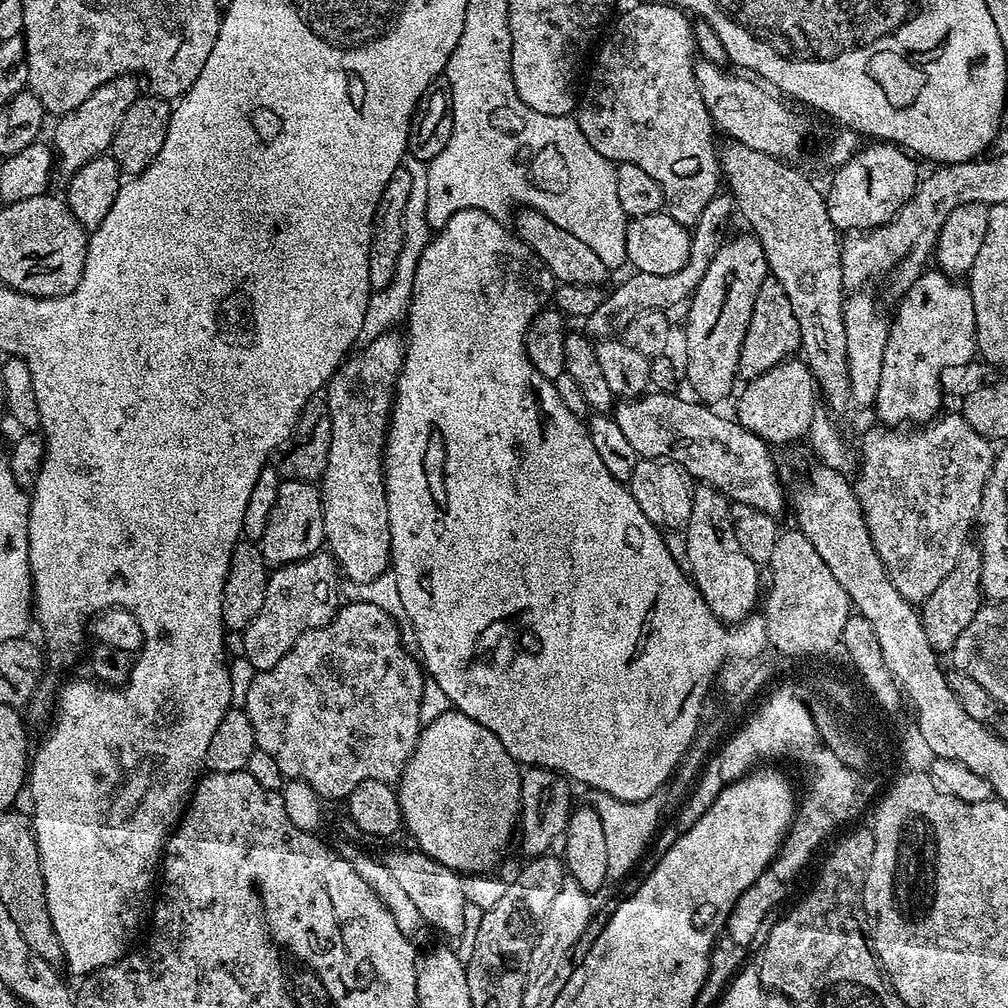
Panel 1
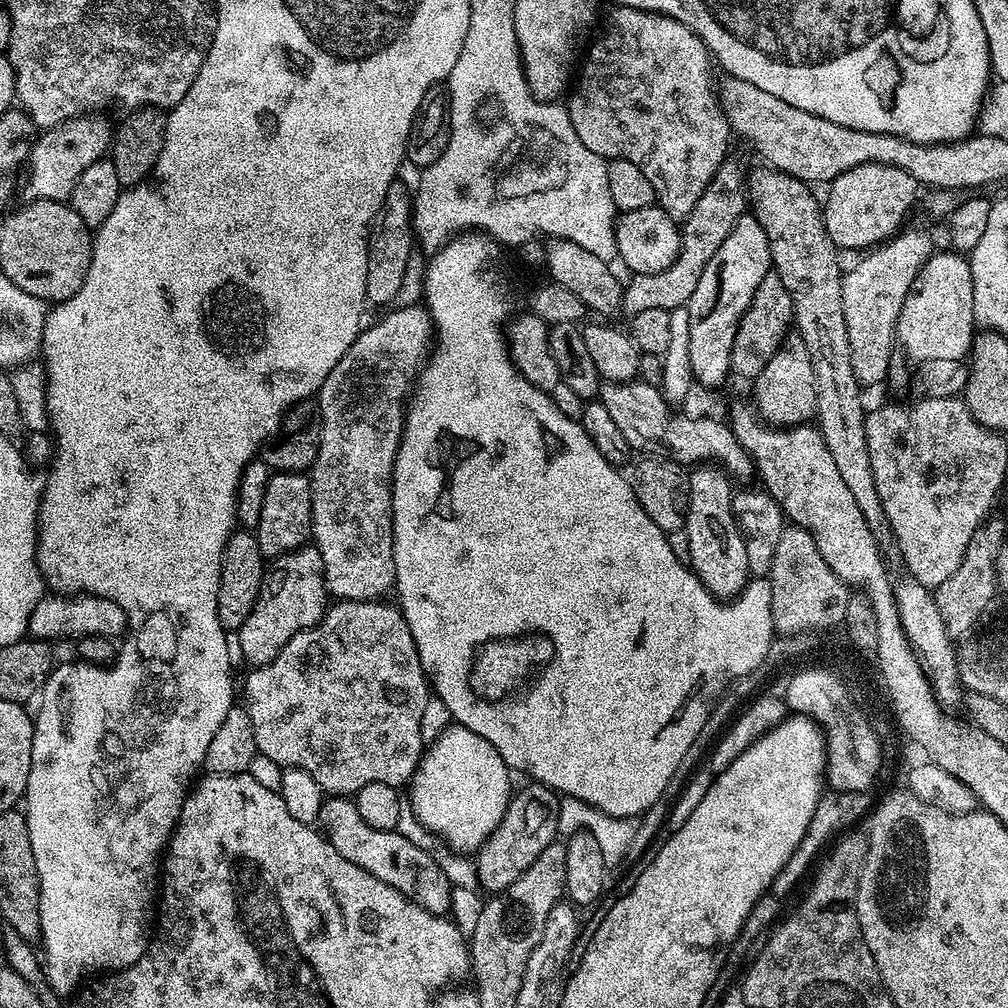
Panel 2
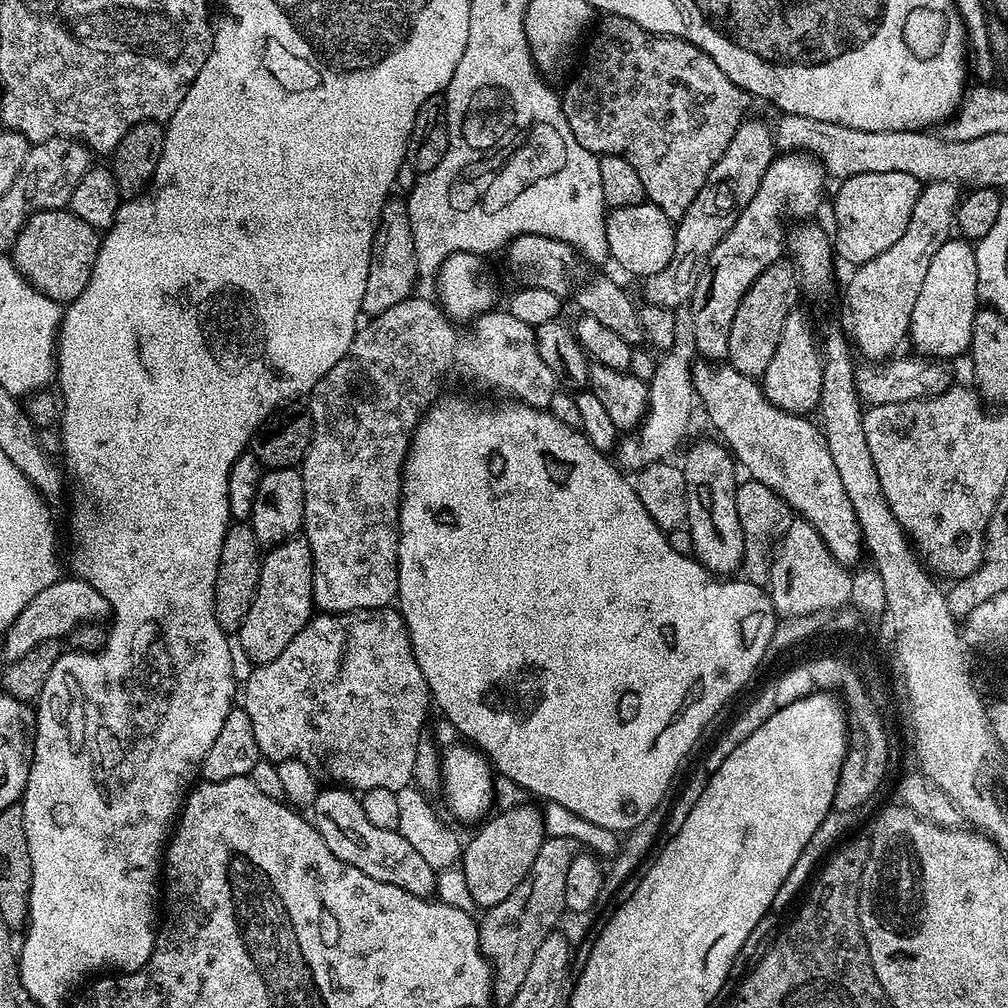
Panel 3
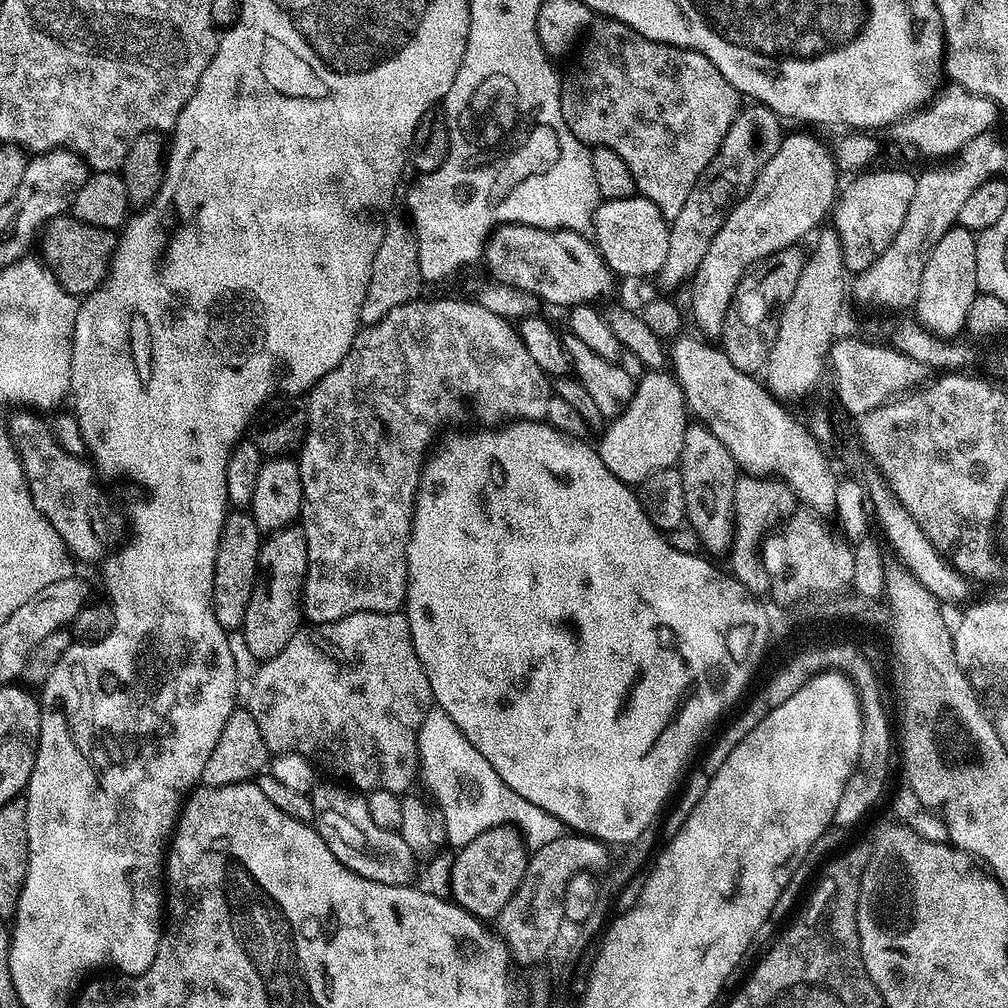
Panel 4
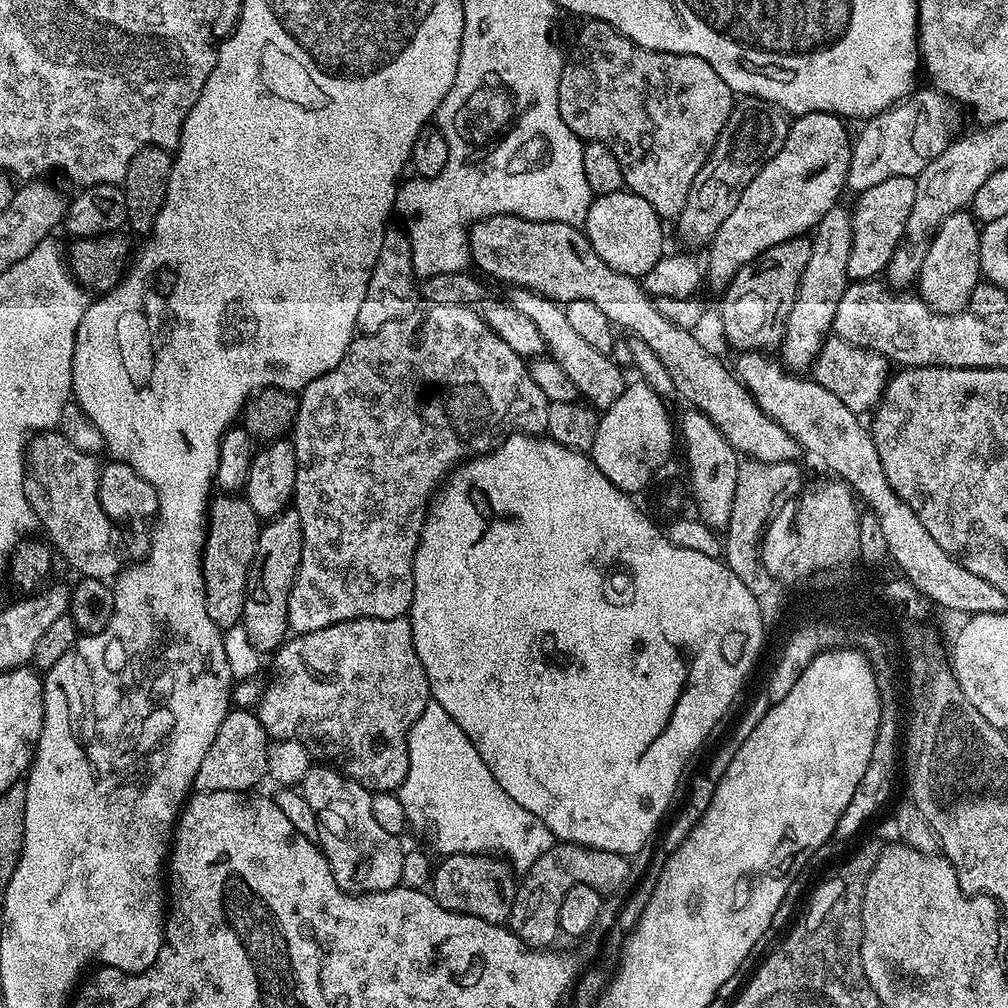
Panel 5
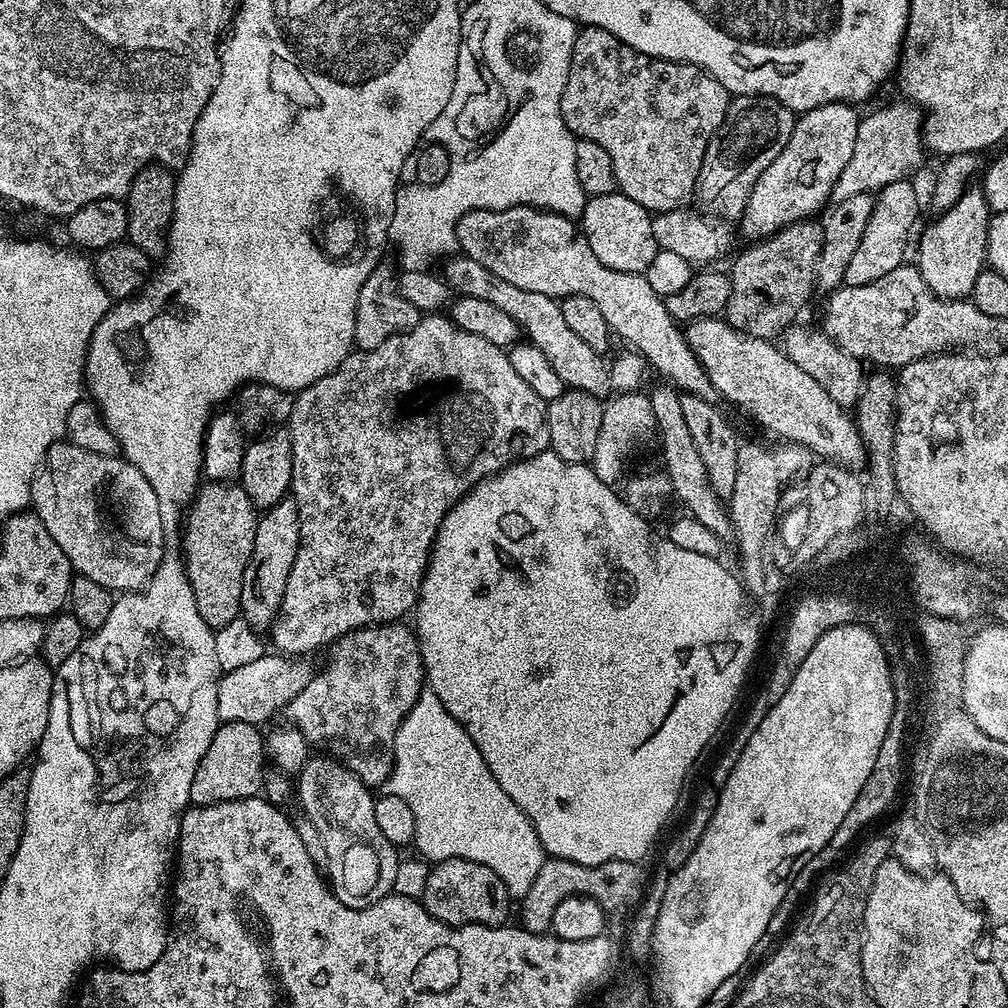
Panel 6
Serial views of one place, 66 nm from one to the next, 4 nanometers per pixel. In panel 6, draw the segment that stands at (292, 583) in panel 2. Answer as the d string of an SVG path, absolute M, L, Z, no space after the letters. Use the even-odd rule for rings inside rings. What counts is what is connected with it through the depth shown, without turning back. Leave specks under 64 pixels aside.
M283 498L272 508L263 509L262 515L256 521L254 546L242 578L240 616L251 628L271 629L272 621L280 608L282 594L286 592L286 578L290 578L299 545L300 519L295 500Z

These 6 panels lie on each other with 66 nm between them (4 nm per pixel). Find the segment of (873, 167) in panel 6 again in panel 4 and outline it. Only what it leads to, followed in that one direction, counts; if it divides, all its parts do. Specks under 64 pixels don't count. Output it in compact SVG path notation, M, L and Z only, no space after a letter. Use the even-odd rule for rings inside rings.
M949 83L941 87L923 108L917 108L911 116L891 125L890 133L898 143L909 144L924 156L951 158L978 134L992 132L999 116L1002 116L1002 109L990 102L990 98L982 98L982 94L970 94L957 84Z

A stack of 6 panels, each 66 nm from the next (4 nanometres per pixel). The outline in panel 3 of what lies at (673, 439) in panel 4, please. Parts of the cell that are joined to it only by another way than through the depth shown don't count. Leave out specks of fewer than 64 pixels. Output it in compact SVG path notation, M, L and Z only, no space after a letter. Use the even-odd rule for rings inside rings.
M681 306L673 309L675 314L674 326L674 343L672 347L665 349L665 352L657 361L654 378L649 380L648 390L648 410L643 420L637 427L636 437L630 434L626 440L621 439L616 448L617 463L626 470L632 469L632 472L638 472L641 468L645 468L656 462L667 461L671 459L672 454L685 443L685 436L688 432L690 422L692 420L692 412L696 407L697 395L693 386L692 365L696 362L697 350L696 339L694 338L694 316L690 306Z

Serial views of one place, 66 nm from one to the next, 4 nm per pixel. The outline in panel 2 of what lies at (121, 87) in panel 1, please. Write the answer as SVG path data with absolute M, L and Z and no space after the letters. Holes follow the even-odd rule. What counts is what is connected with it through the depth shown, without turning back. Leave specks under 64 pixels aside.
M81 114L65 124L53 128L45 128L35 137L32 154L26 162L28 181L24 184L25 201L29 200L63 200L72 195L74 186L86 170L86 166L94 166L94 162L105 159L109 155L114 135L113 121L108 121L100 114Z

